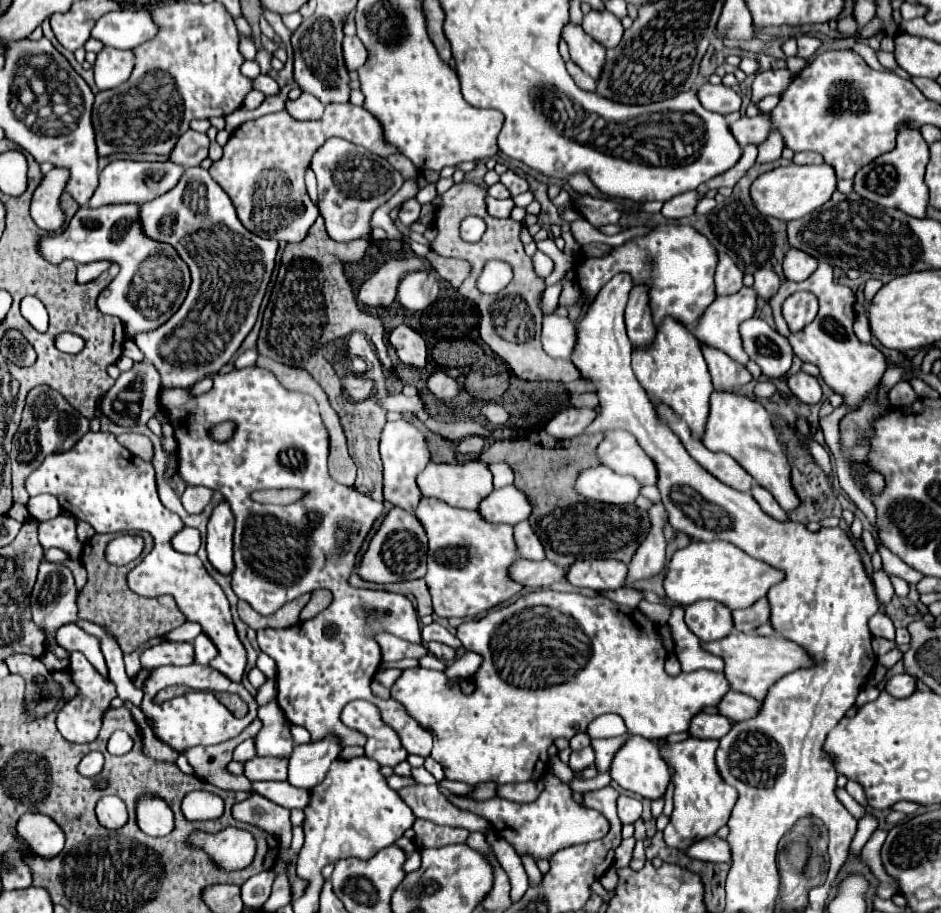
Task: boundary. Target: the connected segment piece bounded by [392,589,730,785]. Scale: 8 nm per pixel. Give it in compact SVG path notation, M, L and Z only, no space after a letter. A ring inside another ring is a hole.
M538 589L522 595L508 607L490 611L482 619L462 623L456 637L468 651L480 653L484 659L474 675L476 691L472 695L462 693L460 685L452 685L446 673L416 667L404 669L392 685L392 697L434 735L430 757L442 765L446 779L464 781L468 785L542 779L548 771L548 747L552 741L556 737L574 737L586 731L586 727L604 713L620 715L628 733L646 739L688 731L694 715L704 707L716 707L730 691L724 673L696 671L676 677L668 675L664 671L666 649L656 625L640 609L624 613L618 603L600 593L596 597L586 597L580 593Z

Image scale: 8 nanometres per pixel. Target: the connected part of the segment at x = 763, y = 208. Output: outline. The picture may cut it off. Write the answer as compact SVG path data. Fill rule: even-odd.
M790 163L788 167L778 167L774 171L768 171L766 175L760 175L752 187L752 195L758 211L762 215L770 215L782 221L800 219L802 215L822 207L826 201L830 201L834 191L836 191L836 173L828 163L822 165Z

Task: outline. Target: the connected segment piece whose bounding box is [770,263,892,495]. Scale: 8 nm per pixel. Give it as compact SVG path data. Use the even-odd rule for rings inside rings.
M820 263L818 269L806 281L782 283L780 289L776 291L776 295L770 299L776 331L788 339L788 343L794 349L794 355L798 355L800 361L814 363L820 369L820 377L824 379L824 383L832 391L836 391L844 397L844 405L854 409L854 411L848 411L840 419L840 445L846 455L846 461L852 467L852 475L854 475L856 483L860 487L864 487L866 493L878 495L886 487L884 475L878 471L864 473L864 469L866 469L866 459L870 453L870 433L872 433L870 425L874 419L878 419L880 415L886 415L892 409L890 405L886 405L886 407L878 405L878 387L882 383L884 371L888 369L888 363L880 349L876 349L872 343L858 341L858 337L854 335L852 325L854 325L856 315L854 315L852 303L854 303L852 289L846 285L834 283L834 267L830 267L830 263ZM796 291L814 293L820 301L820 311L818 311L816 319L812 323L808 323L802 331L792 333L792 331L788 331L786 321L782 319L782 303L788 295L792 295Z

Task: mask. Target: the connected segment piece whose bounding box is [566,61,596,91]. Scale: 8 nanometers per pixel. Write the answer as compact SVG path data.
M568 61L566 67L568 67L570 77L574 79L574 83L576 83L580 89L584 89L584 91L596 91L596 81L594 81L590 75L586 75L586 73L576 65L576 63Z

